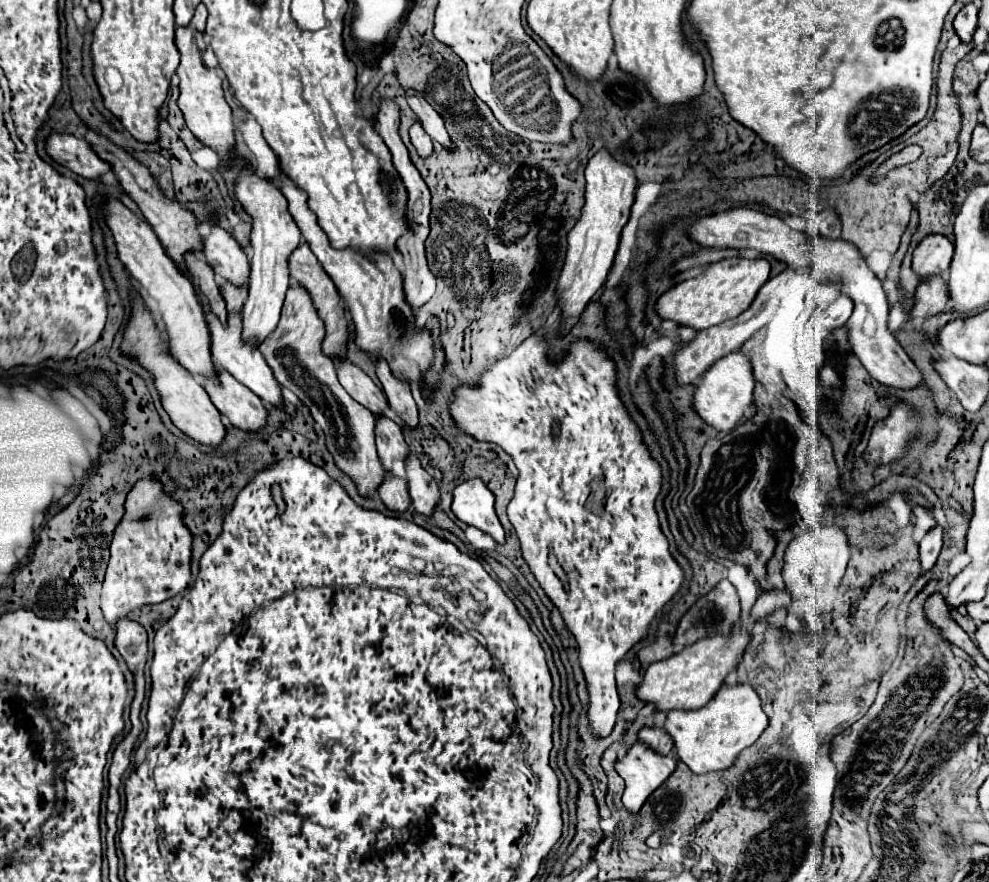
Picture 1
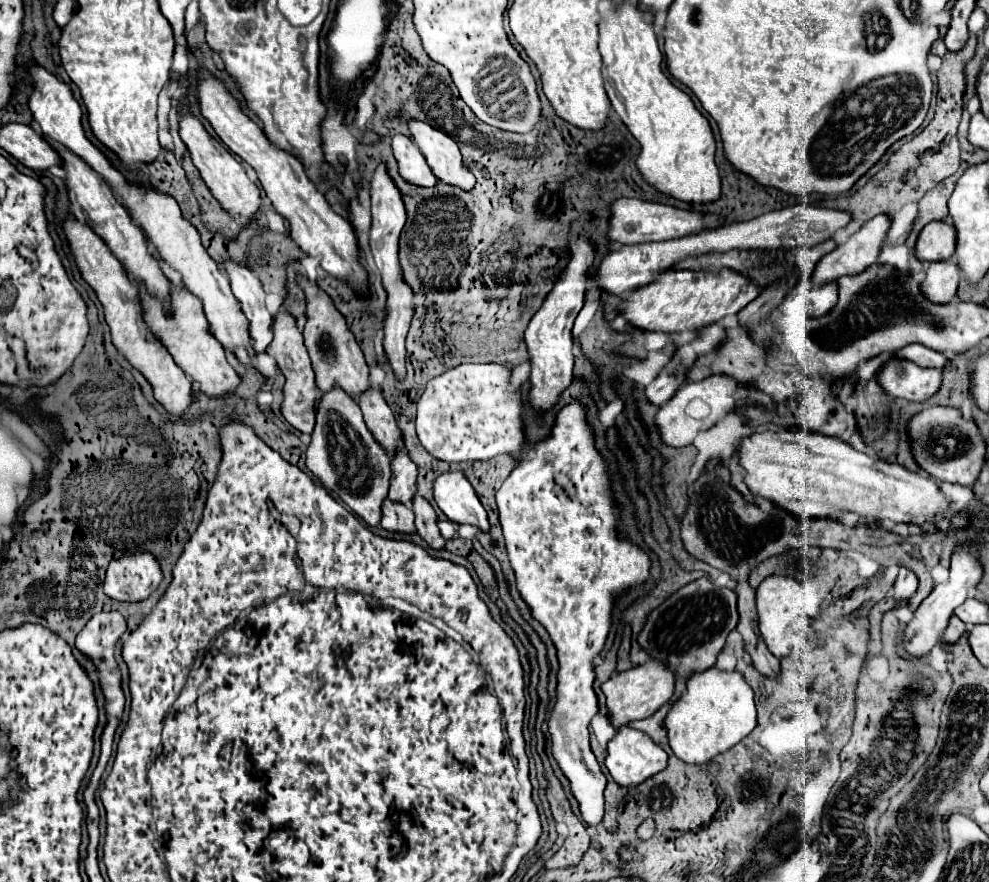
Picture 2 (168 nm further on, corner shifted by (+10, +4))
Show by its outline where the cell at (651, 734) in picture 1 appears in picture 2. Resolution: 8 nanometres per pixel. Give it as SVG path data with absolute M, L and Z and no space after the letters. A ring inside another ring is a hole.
M701 577L665 599L657 609L647 615L647 621L637 637L639 645L649 653L651 659L659 659L671 671L675 671L675 693L667 705L643 721L631 723L633 729L647 733L655 743L661 743L667 737L663 725L671 705L685 693L685 677L697 671L705 671L715 665L717 655L721 653L727 635L737 627L737 595L731 589L715 587L707 577Z

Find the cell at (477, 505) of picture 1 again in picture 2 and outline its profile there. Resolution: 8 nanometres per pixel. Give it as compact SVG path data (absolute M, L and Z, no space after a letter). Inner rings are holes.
M447 471L439 475L433 483L433 497L449 521L469 523L481 531L489 529L487 513L461 471Z

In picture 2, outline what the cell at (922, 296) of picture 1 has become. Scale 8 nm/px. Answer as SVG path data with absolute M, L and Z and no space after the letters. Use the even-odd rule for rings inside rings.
M953 259L931 263L927 269L927 279L921 283L921 289L927 299L935 303L949 303L957 295L959 285L959 267Z

